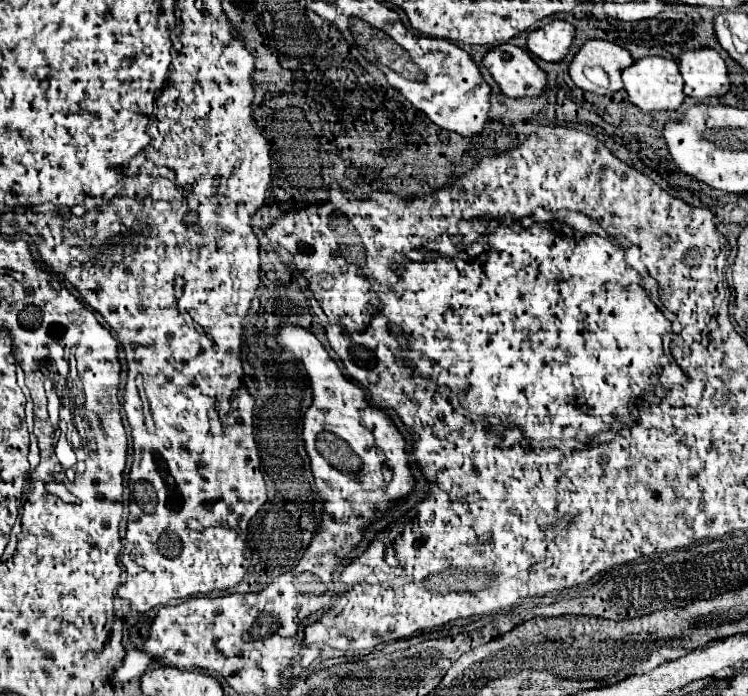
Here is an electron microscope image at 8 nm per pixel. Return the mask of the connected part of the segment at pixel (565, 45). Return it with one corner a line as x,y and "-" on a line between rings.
555,19
555,21
547,23
545,27
531,31
527,45
533,55
541,57
543,61
557,63
567,57
573,37
575,37
575,27
567,21

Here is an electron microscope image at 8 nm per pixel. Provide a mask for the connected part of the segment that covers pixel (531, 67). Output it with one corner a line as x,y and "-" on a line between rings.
499,45
483,57
483,65
501,85
507,97
541,97
547,89
545,71
531,59
531,55
515,45

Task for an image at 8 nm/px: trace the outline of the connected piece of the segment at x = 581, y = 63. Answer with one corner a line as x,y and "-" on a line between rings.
591,39
575,55
569,65
569,75
579,89
609,95
623,89
621,73
633,63
635,61
627,49
611,41

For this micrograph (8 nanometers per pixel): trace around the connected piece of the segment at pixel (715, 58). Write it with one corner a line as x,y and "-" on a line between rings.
713,49
683,53
679,69
685,79
685,95
693,99
699,99
699,101
707,97
721,99
731,89
725,61

